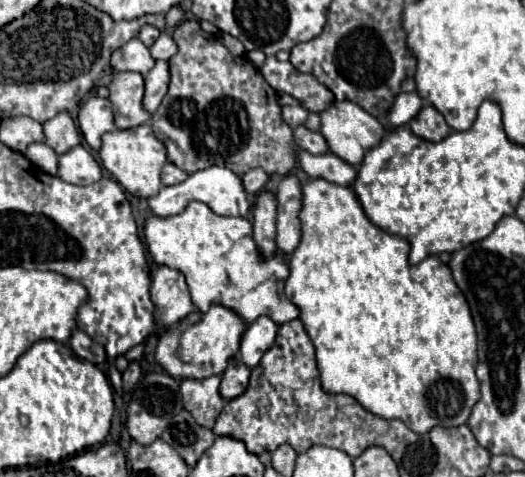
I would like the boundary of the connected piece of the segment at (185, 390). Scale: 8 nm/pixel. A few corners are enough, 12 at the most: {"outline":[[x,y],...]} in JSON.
{"outline":[[219,377],[183,379],[183,407],[211,429],[225,399]]}

